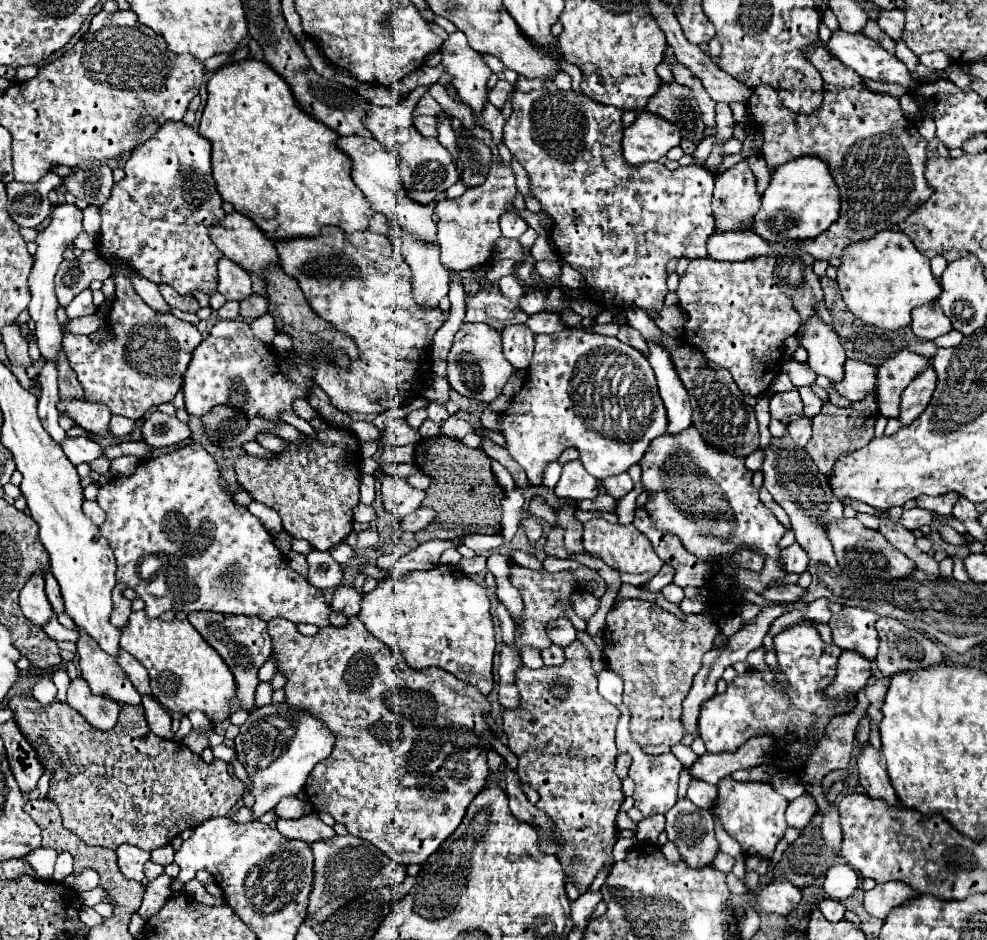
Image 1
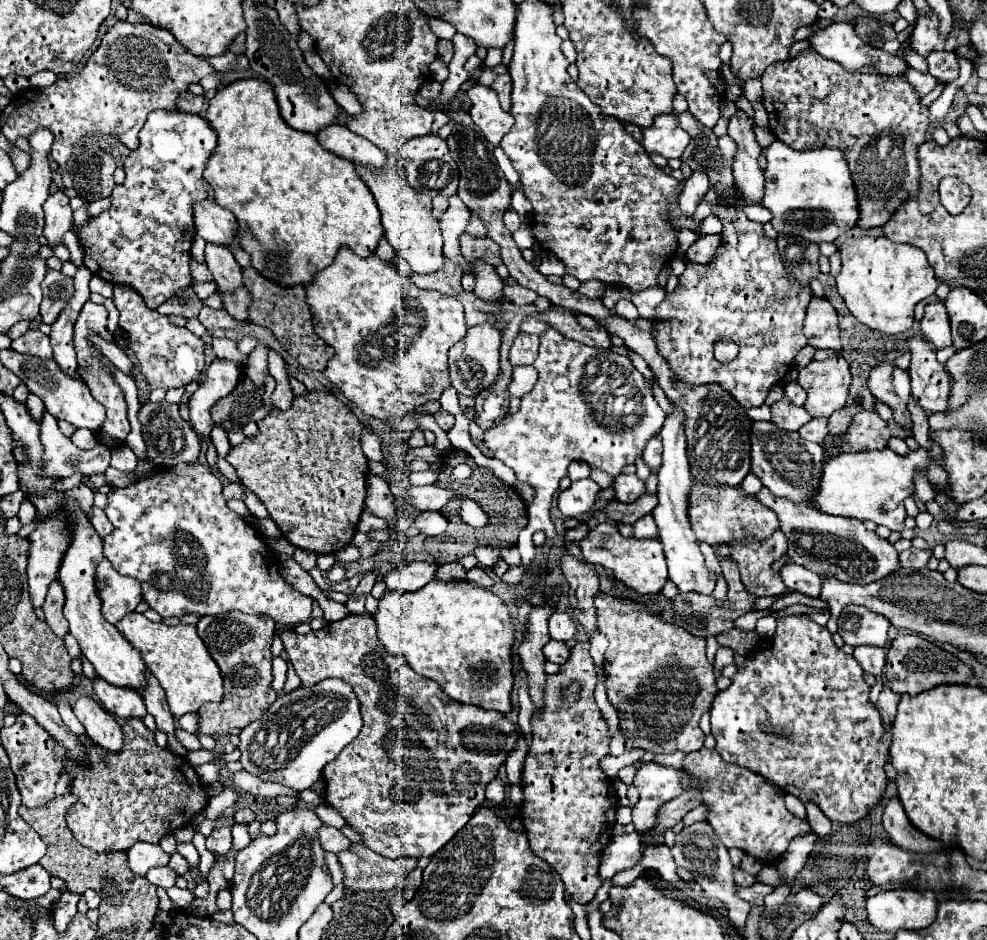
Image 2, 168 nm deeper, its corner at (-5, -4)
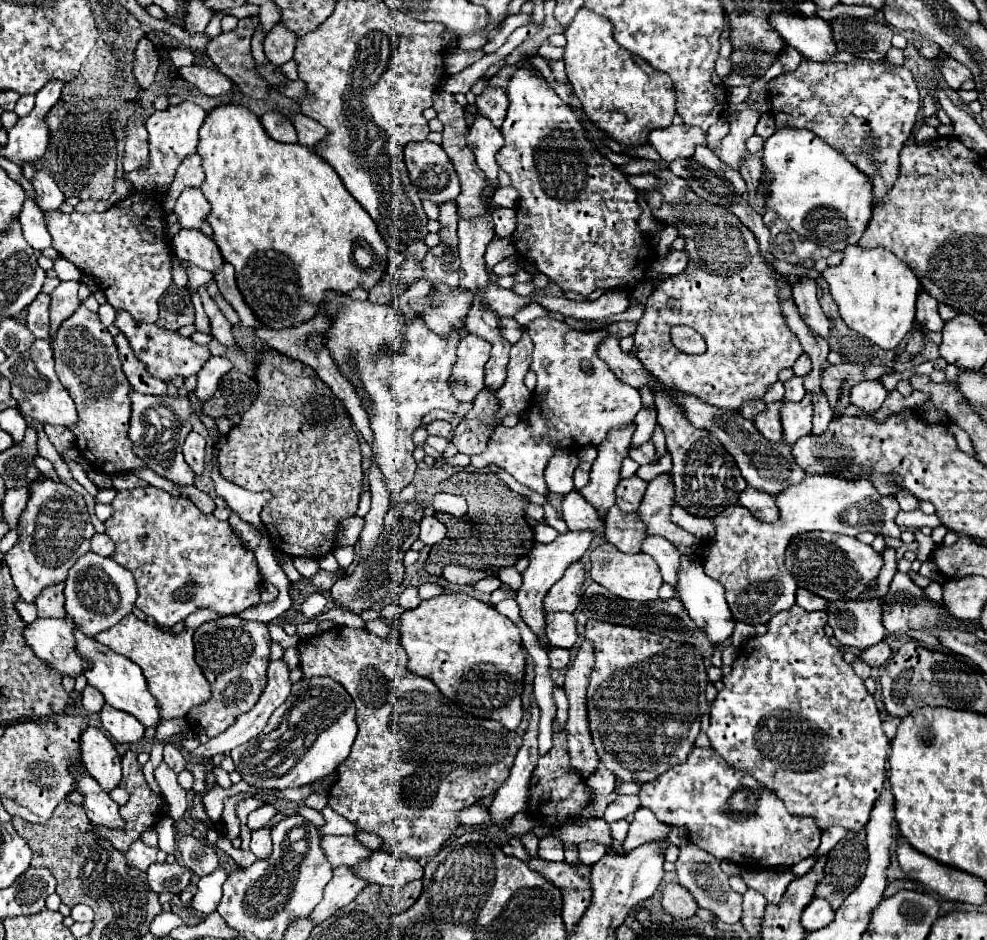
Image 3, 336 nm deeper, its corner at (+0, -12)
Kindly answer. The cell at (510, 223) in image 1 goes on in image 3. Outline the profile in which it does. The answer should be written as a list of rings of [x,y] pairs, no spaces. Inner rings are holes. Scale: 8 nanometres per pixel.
[[[496,208],[492,212],[494,218],[494,230],[500,238],[512,238],[512,232],[516,230],[516,216],[512,208]]]

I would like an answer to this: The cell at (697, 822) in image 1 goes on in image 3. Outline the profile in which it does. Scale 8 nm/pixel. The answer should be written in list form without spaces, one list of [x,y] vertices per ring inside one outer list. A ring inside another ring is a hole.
[[[686,842],[686,844],[680,846],[680,856],[676,860],[676,874],[678,874],[678,884],[684,886],[696,898],[698,906],[712,910],[724,924],[740,922],[740,918],[742,918],[740,894],[736,894],[730,888],[728,876],[720,870],[720,860],[718,858],[700,850],[696,844]]]

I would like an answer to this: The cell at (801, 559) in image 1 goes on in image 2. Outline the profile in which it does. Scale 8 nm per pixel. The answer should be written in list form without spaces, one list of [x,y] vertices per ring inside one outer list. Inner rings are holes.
[[[787,562],[781,568],[781,578],[795,592],[807,594],[811,598],[817,598],[821,594],[821,578],[815,572],[807,570],[807,568],[801,568],[793,562]]]

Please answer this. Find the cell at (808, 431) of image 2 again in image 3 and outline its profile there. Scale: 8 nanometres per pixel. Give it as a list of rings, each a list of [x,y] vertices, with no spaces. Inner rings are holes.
[[[824,394],[820,396],[814,396],[814,428],[812,428],[812,436],[820,436],[826,432],[830,420],[834,418],[834,412],[832,408],[828,406],[828,400]]]

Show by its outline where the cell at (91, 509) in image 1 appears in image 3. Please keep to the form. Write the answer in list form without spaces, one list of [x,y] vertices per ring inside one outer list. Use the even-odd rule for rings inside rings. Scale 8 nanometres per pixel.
[[[94,534],[90,544],[92,544],[92,552],[96,552],[100,556],[110,556],[112,548],[114,548],[110,536],[106,536],[106,534]]]

